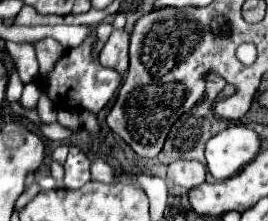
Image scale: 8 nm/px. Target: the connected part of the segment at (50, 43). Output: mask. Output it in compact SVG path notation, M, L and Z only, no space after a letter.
M52 37L40 39L40 41L34 45L34 49L36 49L36 55L38 55L38 63L40 63L40 75L48 73L48 71L54 67L54 63L56 63L56 61L62 57L62 53L64 53L64 47L62 47L56 39L52 39Z

